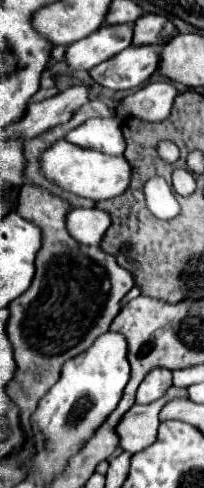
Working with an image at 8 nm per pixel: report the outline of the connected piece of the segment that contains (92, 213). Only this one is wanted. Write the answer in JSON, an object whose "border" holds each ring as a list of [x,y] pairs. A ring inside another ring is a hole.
{"border":[[[75,208],[67,214],[67,232],[79,244],[87,244],[87,246],[97,246],[109,224],[111,220],[107,212],[101,212],[97,208],[89,208],[89,210]]]}

